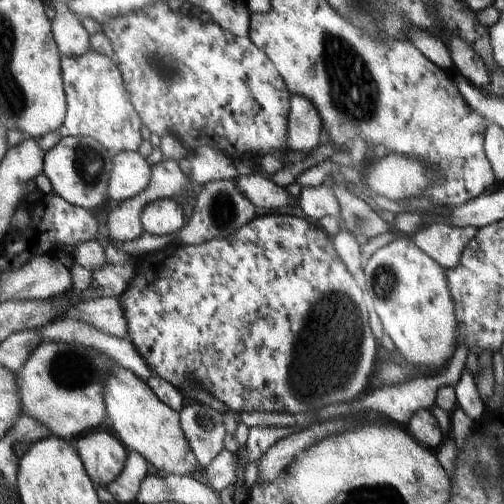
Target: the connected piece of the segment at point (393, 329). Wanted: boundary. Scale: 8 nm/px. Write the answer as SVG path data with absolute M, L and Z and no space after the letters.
M401 235L398 240L377 249L365 262L363 270L372 286L374 310L380 316L384 330L388 332L397 352L415 367L425 367L437 372L446 366L457 347L458 327L445 268L424 254L410 237Z

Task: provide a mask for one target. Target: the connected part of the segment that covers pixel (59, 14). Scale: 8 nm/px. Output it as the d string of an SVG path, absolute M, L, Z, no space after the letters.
M54 3L56 15L51 27L59 52L64 57L75 57L88 52L90 37L80 18L66 5Z

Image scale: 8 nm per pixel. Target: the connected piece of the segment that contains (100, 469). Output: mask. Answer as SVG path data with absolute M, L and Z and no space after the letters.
M102 430L89 431L78 436L76 452L93 485L106 488L123 471L128 450L123 442Z

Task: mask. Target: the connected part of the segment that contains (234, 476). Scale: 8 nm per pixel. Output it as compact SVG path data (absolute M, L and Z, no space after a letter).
M224 448L206 468L194 473L193 477L196 480L204 478L210 484L210 488L220 493L224 488L240 483L241 466L238 461L235 453Z

